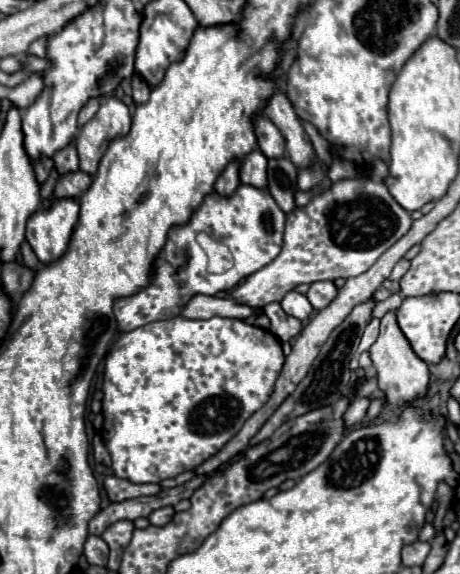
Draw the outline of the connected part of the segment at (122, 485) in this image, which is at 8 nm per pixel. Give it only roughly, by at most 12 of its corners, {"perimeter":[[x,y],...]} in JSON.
{"perimeter":[[116,476],[104,480],[110,502],[152,496],[160,484],[134,484]]}

